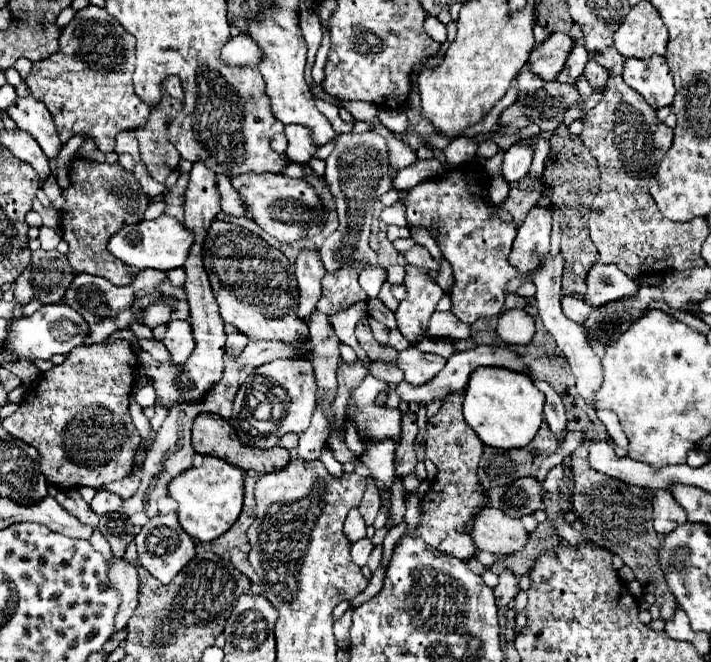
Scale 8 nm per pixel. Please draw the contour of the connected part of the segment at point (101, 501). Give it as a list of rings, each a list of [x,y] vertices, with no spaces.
[[[98,489],[90,507],[98,513],[98,515],[106,515],[106,513],[112,513],[112,511],[120,511],[122,507],[122,497],[116,495],[116,493],[110,493],[110,491],[104,491],[104,489]]]

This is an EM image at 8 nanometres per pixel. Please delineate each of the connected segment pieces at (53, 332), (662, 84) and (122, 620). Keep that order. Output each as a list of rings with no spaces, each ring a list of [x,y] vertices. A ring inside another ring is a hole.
[[[58,303],[58,305],[44,305],[40,307],[34,315],[30,317],[22,317],[16,323],[12,323],[8,327],[8,335],[4,341],[4,349],[10,355],[18,355],[24,359],[50,359],[52,355],[60,353],[60,355],[68,355],[74,347],[88,343],[90,341],[90,329],[86,325],[86,321],[82,321],[82,315],[74,309],[70,309],[70,305],[66,303]]]
[[[654,55],[650,59],[624,59],[624,81],[636,89],[650,107],[658,109],[664,105],[672,105],[674,101],[674,81],[670,75],[670,67],[664,57]]]
[[[112,559],[108,573],[110,581],[114,581],[114,587],[120,595],[120,607],[116,613],[116,627],[114,627],[114,633],[118,633],[120,629],[126,627],[138,605],[138,573],[136,565],[126,563],[124,559]]]

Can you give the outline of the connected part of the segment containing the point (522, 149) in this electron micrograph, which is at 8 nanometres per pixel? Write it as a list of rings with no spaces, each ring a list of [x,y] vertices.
[[[512,145],[504,153],[504,161],[502,161],[504,181],[514,183],[514,181],[520,181],[522,177],[526,177],[530,163],[532,163],[532,153],[534,153],[534,149],[530,145]]]

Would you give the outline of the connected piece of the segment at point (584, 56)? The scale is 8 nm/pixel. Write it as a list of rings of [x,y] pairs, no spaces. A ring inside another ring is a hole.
[[[576,43],[570,57],[568,57],[568,61],[566,61],[566,65],[564,65],[564,69],[562,69],[562,73],[556,79],[560,83],[576,83],[578,75],[582,75],[582,71],[584,71],[586,61],[588,61],[588,53],[586,53],[584,45]]]

